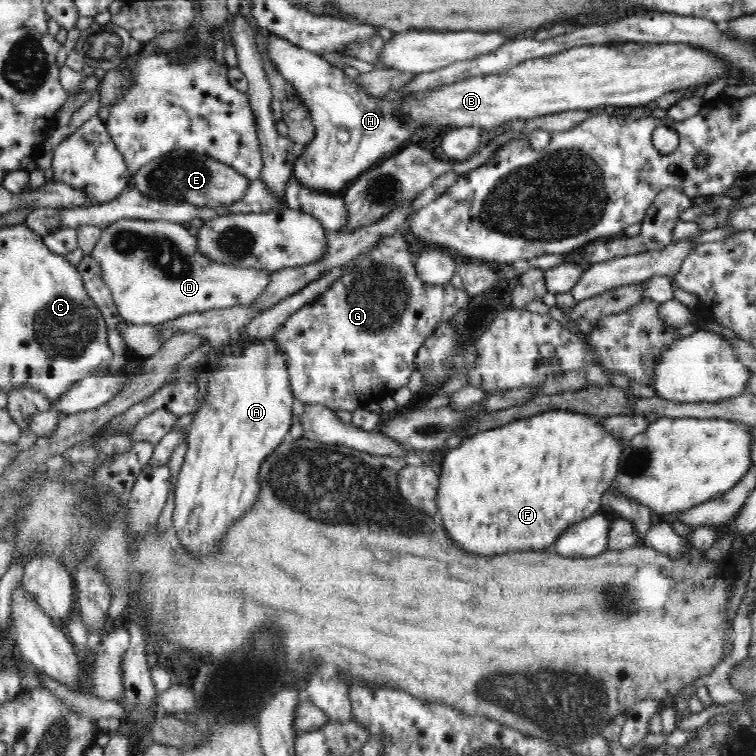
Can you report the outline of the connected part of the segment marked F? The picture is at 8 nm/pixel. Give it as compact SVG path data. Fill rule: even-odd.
M554 409L548 412L535 414L528 418L513 420L510 424L494 427L490 430L477 432L472 436L462 438L460 445L451 448L443 457L441 473L439 474L439 490L436 496L438 513L440 513L442 526L446 534L456 542L456 546L462 546L466 552L492 556L492 554L504 554L514 550L546 551L551 550L556 540L574 525L586 521L591 514L601 511L602 505L607 500L607 492L610 490L615 476L621 469L621 454L626 448L622 446L622 439L608 433L600 418L588 414L582 414L568 409Z

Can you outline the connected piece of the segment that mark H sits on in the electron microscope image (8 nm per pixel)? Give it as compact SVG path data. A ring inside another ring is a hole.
M272 34L267 37L265 56L276 71L294 85L314 123L315 137L298 157L292 172L298 182L311 188L312 192L322 194L346 188L344 182L354 182L378 158L396 150L412 136L414 130L398 118L399 104L386 99L386 95L368 95L354 79L346 76L344 68L334 67L320 55ZM340 128L345 128L350 134L344 142L338 138Z

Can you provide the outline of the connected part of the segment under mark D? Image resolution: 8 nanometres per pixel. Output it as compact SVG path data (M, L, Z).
M135 218L116 220L116 222L112 222L112 224L109 224L104 228L101 238L98 239L96 247L93 248L91 256L95 258L97 265L101 268L102 279L106 282L106 285L112 293L113 303L117 307L117 311L120 314L121 319L128 324L156 325L192 312L201 312L213 309L232 309L236 306L251 307L256 305L263 298L262 294L264 294L266 289L271 286L271 280L273 277L271 272L262 271L260 268L234 267L224 263L212 262L211 259L208 259L208 256L204 256L203 252L201 252L201 248L199 248L199 240L190 234L186 224L165 220L142 220Z

